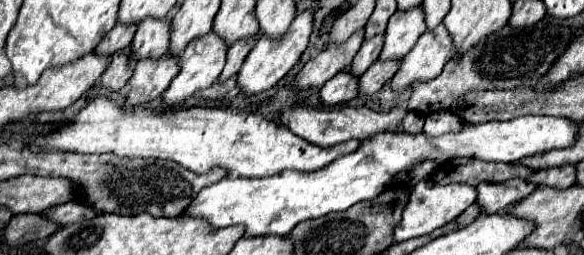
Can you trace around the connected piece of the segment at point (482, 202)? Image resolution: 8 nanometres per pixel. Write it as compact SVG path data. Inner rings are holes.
M509 179L505 183L481 183L477 185L477 205L483 213L501 213L513 203L527 197L535 185L525 183L523 179Z

